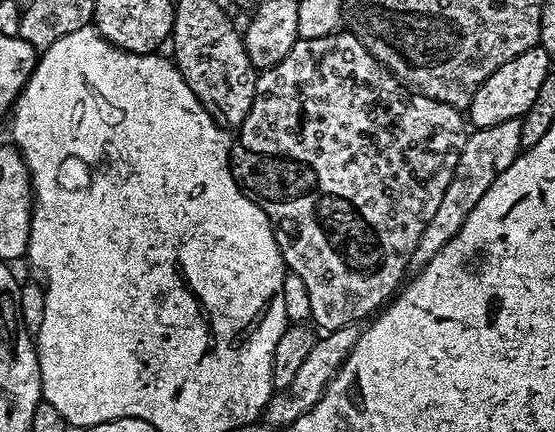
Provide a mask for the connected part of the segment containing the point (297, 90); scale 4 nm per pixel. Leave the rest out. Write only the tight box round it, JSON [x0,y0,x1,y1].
[230,30,468,332]

